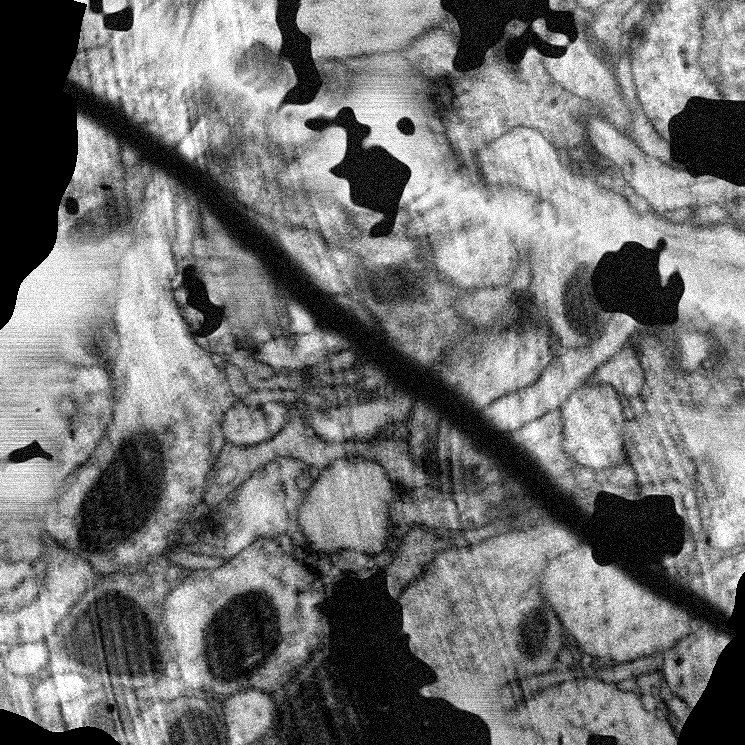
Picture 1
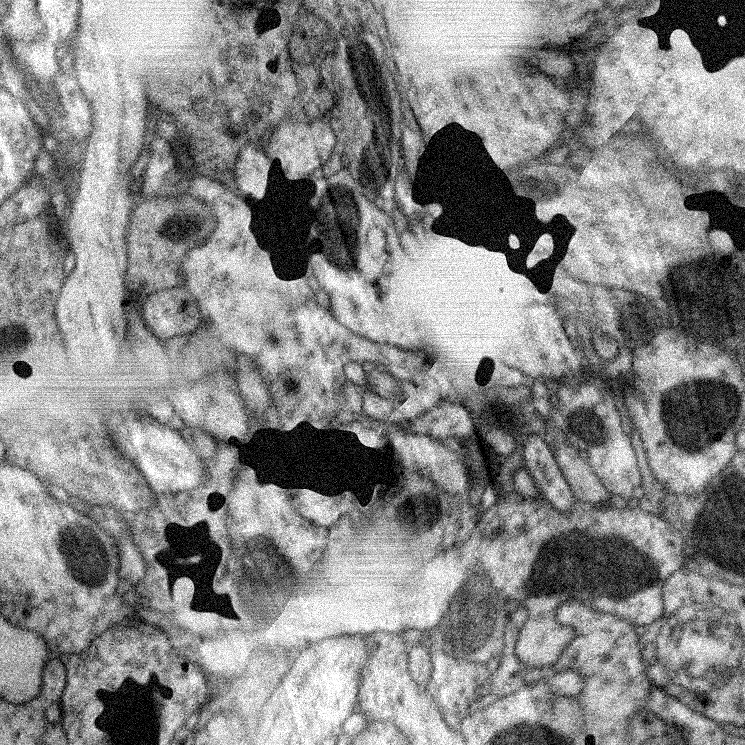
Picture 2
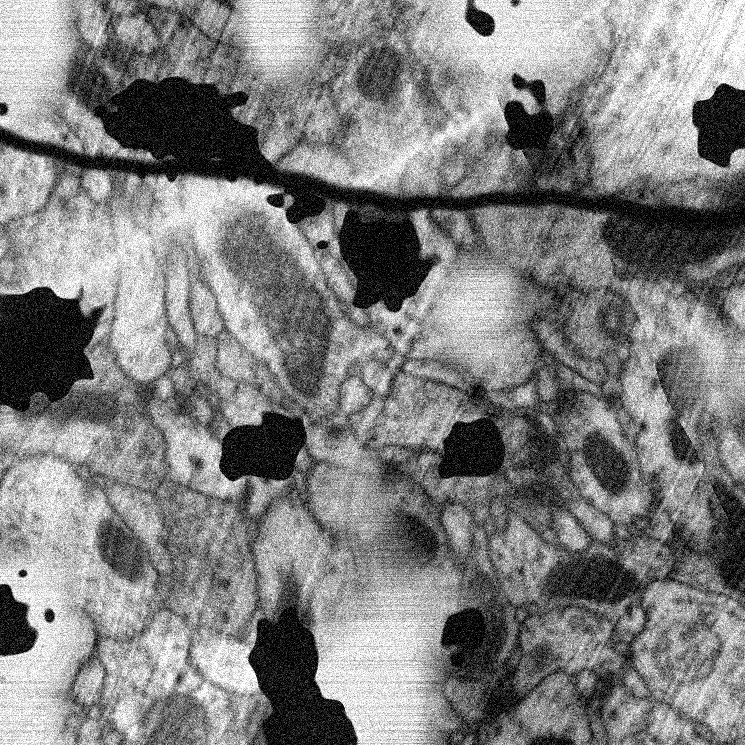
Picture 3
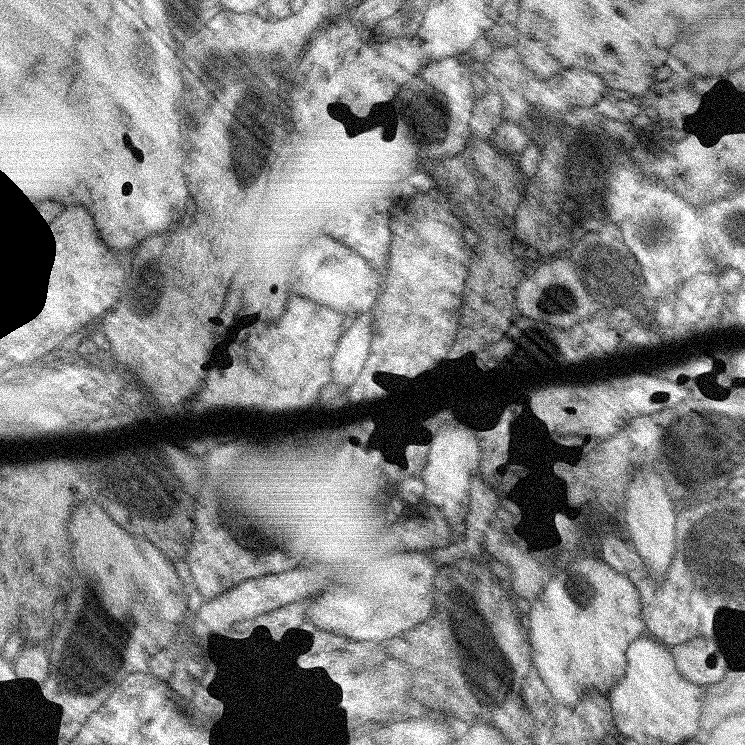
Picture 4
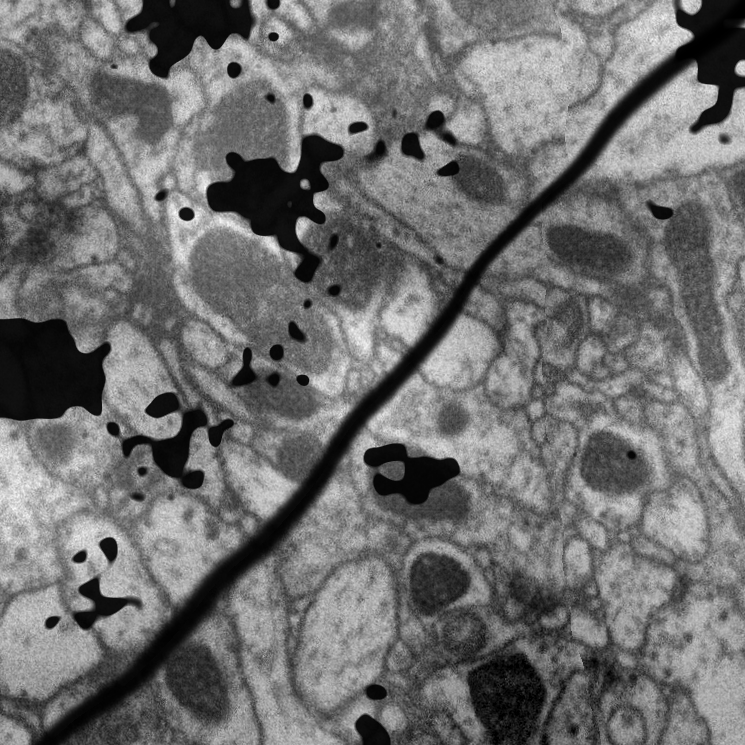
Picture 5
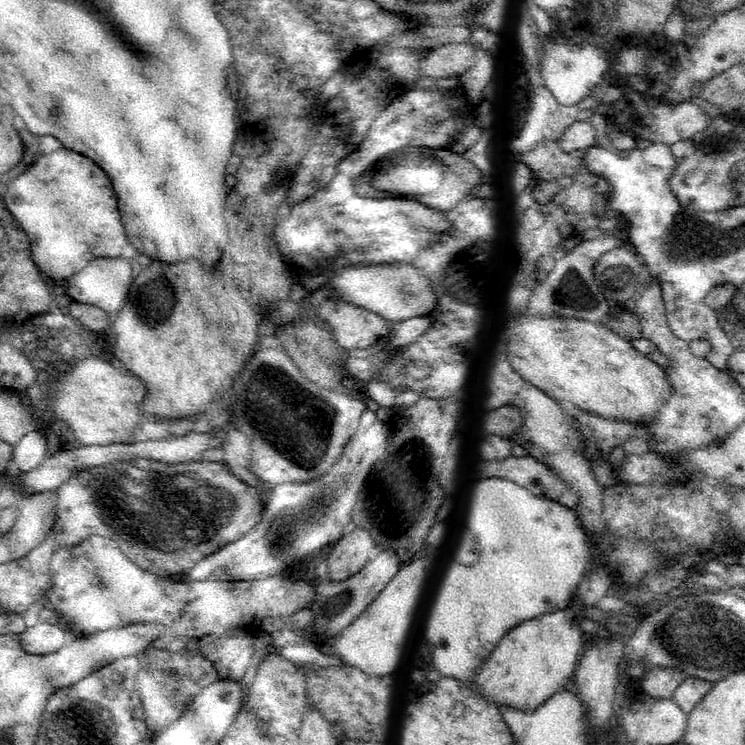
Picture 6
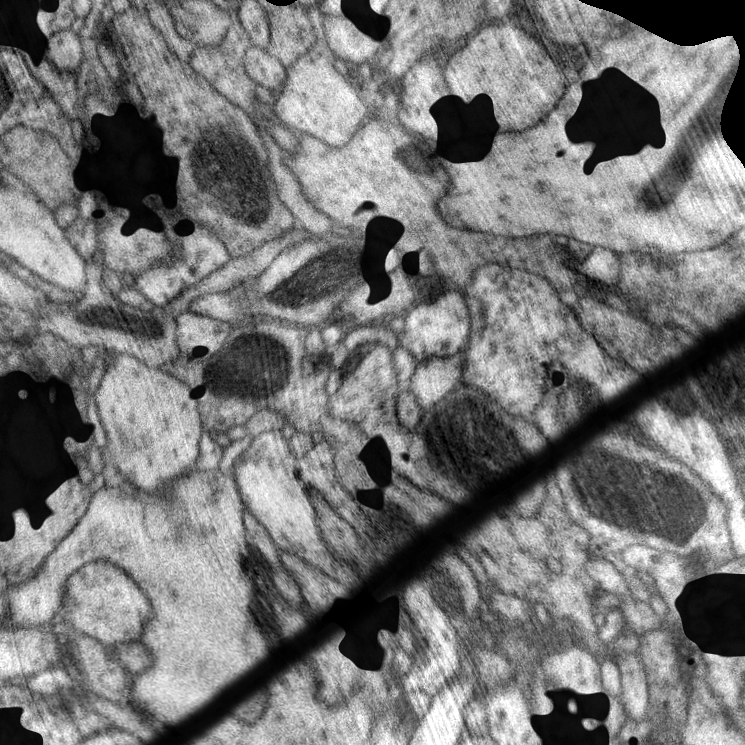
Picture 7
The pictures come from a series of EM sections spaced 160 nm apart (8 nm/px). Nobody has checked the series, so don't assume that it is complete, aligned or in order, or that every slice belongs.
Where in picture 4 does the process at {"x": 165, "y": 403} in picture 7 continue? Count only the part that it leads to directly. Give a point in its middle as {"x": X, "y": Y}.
{"x": 392, "y": 591}

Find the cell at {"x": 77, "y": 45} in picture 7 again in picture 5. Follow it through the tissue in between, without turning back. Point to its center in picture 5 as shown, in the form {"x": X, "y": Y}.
{"x": 103, "y": 45}

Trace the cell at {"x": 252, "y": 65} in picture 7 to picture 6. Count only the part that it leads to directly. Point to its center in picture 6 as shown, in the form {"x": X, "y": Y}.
{"x": 28, "y": 455}

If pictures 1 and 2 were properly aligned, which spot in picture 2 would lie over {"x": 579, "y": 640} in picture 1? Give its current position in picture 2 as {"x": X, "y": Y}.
{"x": 558, "y": 141}

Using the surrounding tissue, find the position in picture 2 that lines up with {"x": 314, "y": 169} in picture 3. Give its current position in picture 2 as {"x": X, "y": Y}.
{"x": 310, "y": 128}

